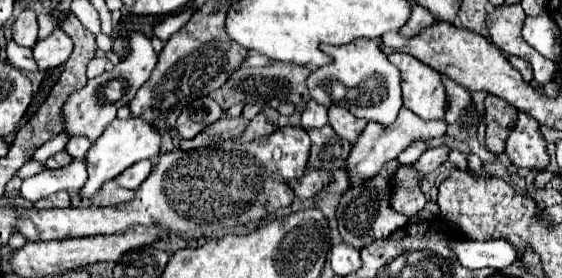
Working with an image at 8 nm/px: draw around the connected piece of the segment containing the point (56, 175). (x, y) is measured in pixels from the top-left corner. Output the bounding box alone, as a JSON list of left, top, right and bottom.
[21,160,87,202]

